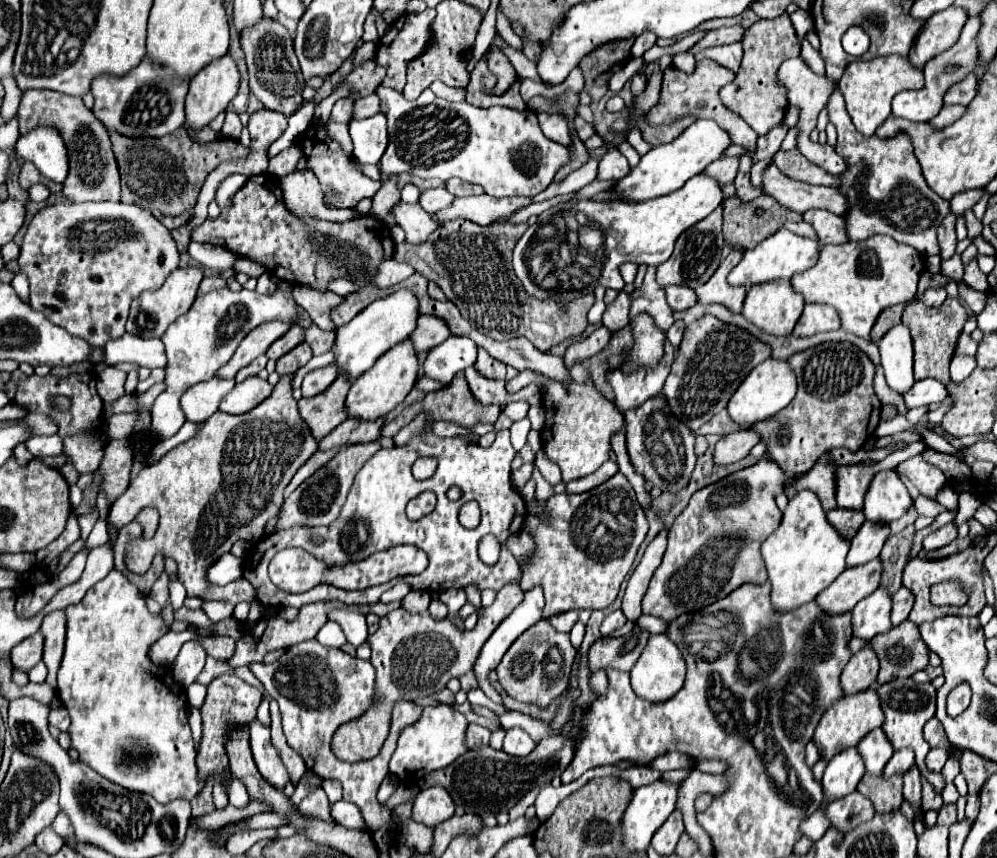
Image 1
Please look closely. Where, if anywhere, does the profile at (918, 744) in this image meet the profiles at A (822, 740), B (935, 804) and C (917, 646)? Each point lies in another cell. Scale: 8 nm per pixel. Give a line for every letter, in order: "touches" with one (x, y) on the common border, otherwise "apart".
A: touches (880, 705)
B: touches (931, 787)
C: touches (894, 679)

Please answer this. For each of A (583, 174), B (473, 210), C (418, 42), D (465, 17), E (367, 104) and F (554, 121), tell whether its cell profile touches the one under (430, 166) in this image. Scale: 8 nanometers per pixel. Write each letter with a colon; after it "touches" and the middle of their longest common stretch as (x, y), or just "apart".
A: touches (542, 190)
B: touches (507, 197)
C: touches (391, 87)
D: touches (416, 98)
E: touches (379, 100)
F: touches (546, 136)

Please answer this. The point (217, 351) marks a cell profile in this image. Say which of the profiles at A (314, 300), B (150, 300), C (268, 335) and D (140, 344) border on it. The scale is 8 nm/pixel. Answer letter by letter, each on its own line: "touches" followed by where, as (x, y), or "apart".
A: touches (293, 297)
B: touches (179, 316)
C: touches (247, 335)
D: touches (165, 352)

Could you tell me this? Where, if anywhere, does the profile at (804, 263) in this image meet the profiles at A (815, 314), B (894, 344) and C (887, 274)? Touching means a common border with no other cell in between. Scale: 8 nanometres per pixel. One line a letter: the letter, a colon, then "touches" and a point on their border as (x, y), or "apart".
A: apart
B: apart
C: touches (811, 267)

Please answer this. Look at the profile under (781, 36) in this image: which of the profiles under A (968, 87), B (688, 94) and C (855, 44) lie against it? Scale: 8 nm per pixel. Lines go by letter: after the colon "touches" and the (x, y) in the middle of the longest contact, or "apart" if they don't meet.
A: apart
B: touches (733, 110)
C: apart

